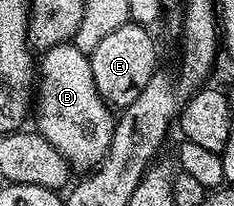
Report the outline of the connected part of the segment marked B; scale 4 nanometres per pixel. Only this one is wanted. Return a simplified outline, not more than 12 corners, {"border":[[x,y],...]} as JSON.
{"border":[[72,42],[40,55],[36,133],[101,165],[115,114]]}

